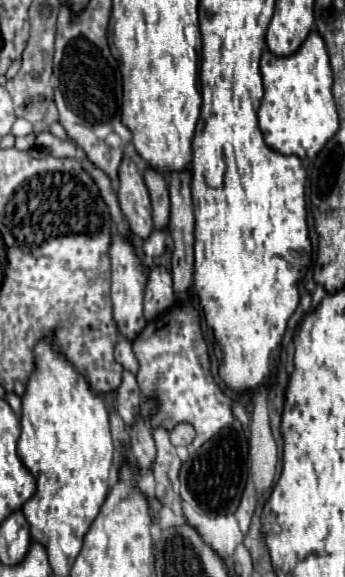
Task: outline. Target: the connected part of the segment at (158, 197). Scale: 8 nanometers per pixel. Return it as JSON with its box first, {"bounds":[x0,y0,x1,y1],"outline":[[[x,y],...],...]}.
{"bounds":[144,169,170,229],"outline":[[[146,169],[144,171],[144,181],[150,193],[150,201],[152,201],[152,221],[154,221],[154,229],[166,229],[170,223],[170,195],[168,195],[168,183],[166,179],[152,171]]]}

